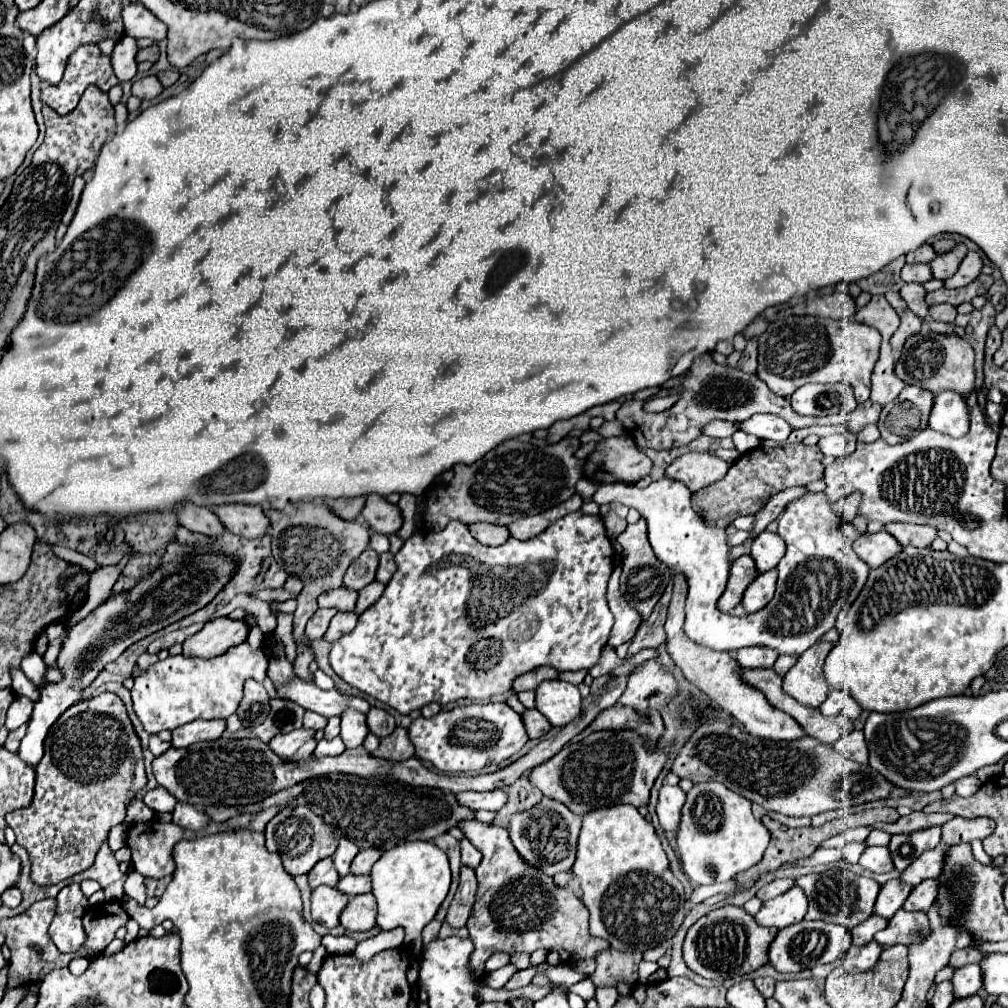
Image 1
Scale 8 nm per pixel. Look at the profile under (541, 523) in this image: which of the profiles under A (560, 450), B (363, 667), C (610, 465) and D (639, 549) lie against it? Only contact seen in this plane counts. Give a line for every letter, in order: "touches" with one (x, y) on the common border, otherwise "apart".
A: touches (540, 512)
B: touches (545, 528)
C: apart
D: apart

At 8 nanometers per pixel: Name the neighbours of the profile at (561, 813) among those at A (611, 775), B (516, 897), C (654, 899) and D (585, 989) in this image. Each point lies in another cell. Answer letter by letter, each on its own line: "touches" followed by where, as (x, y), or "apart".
A: touches (563, 805)
B: touches (523, 858)
C: touches (577, 842)
D: apart

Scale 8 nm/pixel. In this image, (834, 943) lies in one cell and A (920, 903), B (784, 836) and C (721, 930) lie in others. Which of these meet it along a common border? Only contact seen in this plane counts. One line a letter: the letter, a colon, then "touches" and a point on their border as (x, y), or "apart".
A: apart
B: apart
C: touches (770, 945)

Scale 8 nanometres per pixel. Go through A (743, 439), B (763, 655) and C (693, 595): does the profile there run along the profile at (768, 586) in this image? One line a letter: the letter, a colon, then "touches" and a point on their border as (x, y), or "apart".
A: apart
B: apart
C: touches (774, 591)

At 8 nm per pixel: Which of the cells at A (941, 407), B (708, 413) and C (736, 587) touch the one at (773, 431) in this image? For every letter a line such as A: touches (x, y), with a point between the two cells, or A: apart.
A: apart
B: touches (769, 413)
C: apart

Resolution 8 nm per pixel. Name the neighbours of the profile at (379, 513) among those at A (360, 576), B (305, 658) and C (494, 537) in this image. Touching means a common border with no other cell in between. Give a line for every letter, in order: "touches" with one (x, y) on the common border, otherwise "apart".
A: apart
B: apart
C: apart

